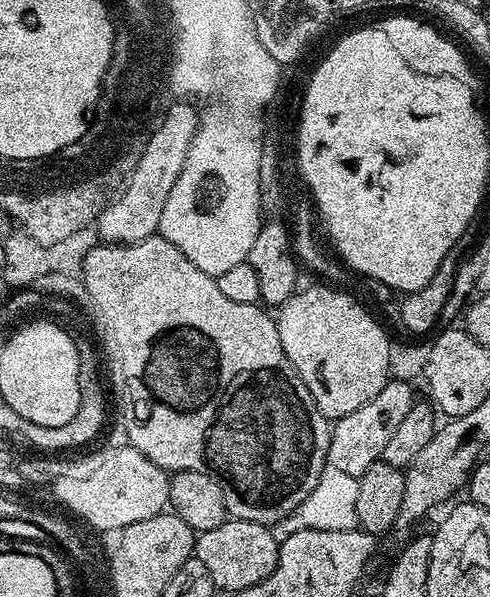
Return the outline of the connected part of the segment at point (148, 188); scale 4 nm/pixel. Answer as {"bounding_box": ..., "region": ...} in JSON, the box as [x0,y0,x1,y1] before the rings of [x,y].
{"bounding_box":[95,108,193,244],"region":[[[173,108],[168,123],[153,137],[145,159],[141,160],[130,192],[126,193],[120,204],[104,209],[97,215],[95,229],[106,244],[134,244],[143,238],[154,235],[159,226],[159,218],[163,214],[163,206],[167,206],[169,185],[175,183],[185,165],[182,156],[185,154],[190,133],[193,132],[193,112],[189,108]]]}

